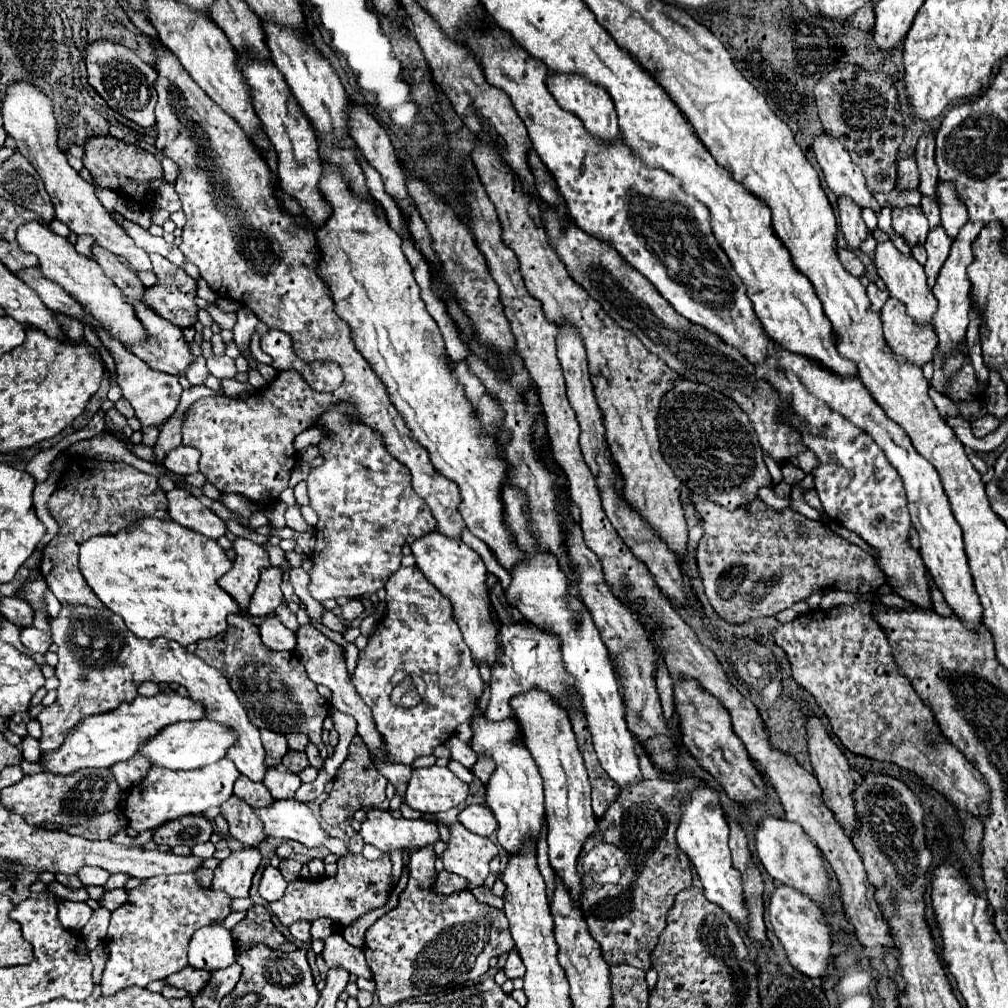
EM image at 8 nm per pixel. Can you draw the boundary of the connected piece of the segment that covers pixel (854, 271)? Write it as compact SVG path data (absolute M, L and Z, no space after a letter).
M837 249L837 255L839 255L841 265L843 265L853 277L865 275L865 267L863 267L863 263L857 259L857 255L855 255L853 251L849 251L849 249Z

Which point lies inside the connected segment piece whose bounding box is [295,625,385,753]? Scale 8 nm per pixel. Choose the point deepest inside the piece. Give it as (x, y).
(322, 658)

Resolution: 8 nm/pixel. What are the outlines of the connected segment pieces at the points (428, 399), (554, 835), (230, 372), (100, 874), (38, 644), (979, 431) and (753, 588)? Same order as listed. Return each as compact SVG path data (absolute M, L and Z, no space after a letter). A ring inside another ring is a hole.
M323 165L325 179L321 179L321 189L325 191L325 199L333 205L333 217L329 225L313 227L313 231L323 253L319 273L331 287L337 313L349 323L355 347L361 349L385 383L413 439L429 451L435 469L459 485L463 499L459 513L469 531L483 539L497 555L497 561L511 571L521 555L515 553L517 547L505 543L505 527L501 527L501 499L497 499L497 487L501 487L503 467L497 455L493 455L493 441L481 437L473 407L465 399L463 387L449 367L451 361L441 331L419 297L419 285L401 251L401 237L385 221L377 219L371 203L357 199L357 195L341 183L335 167Z
M533 689L523 695L515 695L511 699L511 707L525 735L527 749L533 753L533 759L543 777L551 867L561 875L563 883L567 883L569 893L573 895L577 905L581 905L581 879L577 875L575 865L583 841L595 831L595 815L591 809L591 787L587 779L587 769L583 763L583 755L577 747L571 721L559 701L543 689Z
M213 355L211 359L207 359L207 367L209 367L211 375L215 375L219 379L235 379L235 375L239 373L235 367L235 361L227 355L223 355L223 357Z
M85 866L80 869L78 877L84 886L104 886L110 874L99 867Z
M27 627L27 629L21 629L21 643L33 651L33 653L47 653L49 651L49 637L45 633L41 633L39 629L35 627Z
M987 415L987 417L981 417L979 421L971 423L973 433L976 437L982 438L995 431L995 429L1001 424L999 419L995 419L993 415Z
M691 493L691 501L695 503L695 509L699 511L699 515L701 515L701 519L703 519L703 531L705 531L705 535L701 537L701 541L699 541L699 545L697 545L697 567L699 567L699 575L701 575L701 579L703 579L703 585L705 585L705 593L707 593L709 603L711 603L713 609L719 613L719 617L723 617L723 619L729 621L729 623L741 625L741 623L751 621L751 619L757 619L757 617L773 617L773 615L777 615L779 611L791 607L793 603L797 603L797 601L801 601L801 599L807 599L807 597L809 597L813 591L817 591L817 589L821 589L821 591L827 591L827 589L829 589L829 591L831 591L831 589L845 589L845 591L857 591L857 593L875 593L875 591L885 583L885 575L883 575L881 567L877 565L877 561L875 561L869 553L865 553L861 547L849 543L847 539L839 537L839 535L833 533L829 527L823 527L821 521L805 519L803 515L795 513L791 507L787 507L783 513L777 513L777 511L773 511L771 507L767 507L761 499L757 499L757 503L749 503L749 511L745 513L743 509L741 509L741 511L727 511L725 507L721 507L721 505L709 501L709 499L705 499L703 495L693 495L693 493Z

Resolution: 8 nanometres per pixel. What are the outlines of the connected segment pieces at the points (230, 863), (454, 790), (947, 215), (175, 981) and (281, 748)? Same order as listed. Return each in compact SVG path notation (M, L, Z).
M257 849L233 851L231 857L221 861L221 865L215 869L211 889L225 891L231 899L249 897L251 879L259 863L261 863L261 853Z
M431 765L431 767L421 767L421 769L413 771L407 793L405 793L405 803L411 809L417 809L421 813L439 813L439 811L447 811L447 809L463 803L467 793L469 793L469 785L463 783L461 779L457 779L447 767Z
M953 183L937 185L937 203L941 207L941 225L949 237L957 237L959 229L969 221L967 207L957 199Z
M185 967L183 971L169 975L165 979L165 983L185 989L189 995L199 995L203 991L203 987L209 983L209 979L211 979L209 971L197 971L193 967Z
M263 729L261 731L261 741L263 741L263 747L265 747L265 765L267 767L273 767L273 765L279 765L283 755L287 753L287 743L285 743L285 737L283 735L277 735L269 729Z

